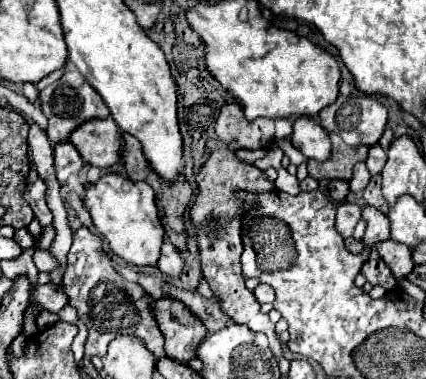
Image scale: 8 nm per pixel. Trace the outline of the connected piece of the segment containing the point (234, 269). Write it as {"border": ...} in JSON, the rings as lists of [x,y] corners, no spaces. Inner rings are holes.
{"border":[[[220,148],[208,156],[206,164],[196,174],[196,182],[198,182],[200,194],[196,196],[196,202],[192,206],[192,222],[198,228],[198,244],[200,244],[200,254],[202,254],[204,278],[210,284],[212,292],[220,298],[220,306],[232,318],[232,322],[250,326],[250,330],[254,332],[264,332],[268,336],[272,354],[276,358],[282,358],[284,356],[282,344],[274,332],[274,324],[268,320],[266,314],[260,312],[260,304],[256,302],[254,294],[244,286],[242,268],[240,268],[240,254],[242,254],[240,216],[244,208],[240,208],[242,204],[236,198],[232,198],[236,190],[270,192],[274,190],[274,184],[268,182],[266,174],[254,164],[244,164],[236,160],[234,152],[228,148]]]}

